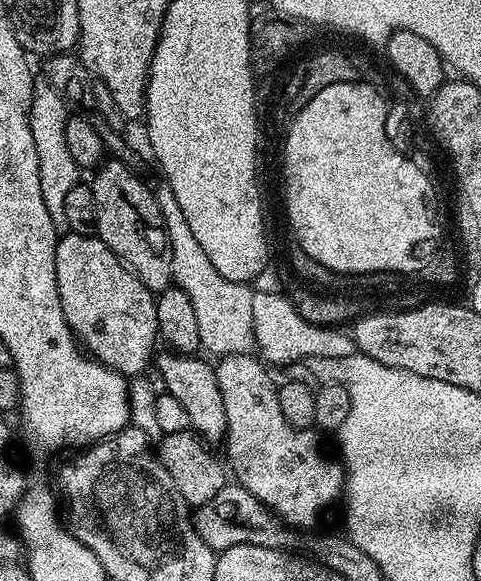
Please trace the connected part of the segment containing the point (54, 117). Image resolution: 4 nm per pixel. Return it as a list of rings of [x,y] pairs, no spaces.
[[[43,82],[33,83],[32,101],[30,102],[30,130],[34,134],[34,147],[38,150],[38,174],[42,182],[42,198],[46,202],[46,210],[50,210],[50,218],[54,222],[57,230],[67,229],[66,222],[66,194],[69,190],[74,190],[74,186],[81,179],[82,170],[74,162],[70,150],[66,146],[66,122],[70,115],[68,103],[54,90],[54,86]]]

